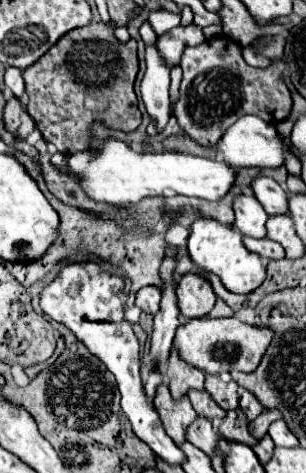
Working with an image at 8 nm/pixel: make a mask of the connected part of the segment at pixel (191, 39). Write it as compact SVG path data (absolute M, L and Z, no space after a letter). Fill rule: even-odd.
M189 24L187 28L173 28L169 32L165 32L163 36L157 38L157 48L161 48L161 58L165 60L165 64L169 64L169 68L177 66L181 60L181 54L187 46L197 46L205 42L203 30L195 24Z

